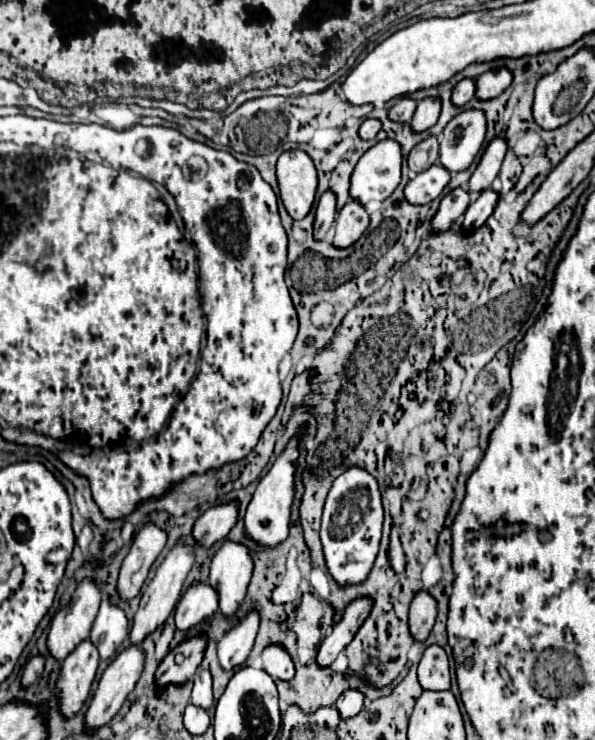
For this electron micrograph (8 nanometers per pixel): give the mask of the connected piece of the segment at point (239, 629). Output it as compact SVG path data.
M251 609L243 619L237 619L237 623L229 631L225 631L225 635L217 643L217 655L223 669L235 669L243 665L255 643L257 631L259 631L257 609Z

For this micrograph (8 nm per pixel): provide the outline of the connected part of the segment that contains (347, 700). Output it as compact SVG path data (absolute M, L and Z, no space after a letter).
M349 689L337 699L335 705L337 705L341 717L353 717L363 709L363 699L365 699L365 695L359 689Z

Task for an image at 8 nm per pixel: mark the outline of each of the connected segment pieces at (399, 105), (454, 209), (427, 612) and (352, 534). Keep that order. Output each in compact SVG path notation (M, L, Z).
M403 97L399 99L391 111L389 111L389 119L397 121L397 123L409 123L413 119L413 113L417 109L417 101L411 99L411 97Z
M457 187L453 191L449 191L443 199L441 199L441 205L439 205L439 211L437 215L433 217L433 229L435 231L445 231L451 227L451 223L455 223L463 213L465 209L469 207L469 201L471 201L471 193L463 187Z
M429 591L417 593L411 601L411 611L409 611L409 629L415 637L417 643L423 643L433 629L437 617L437 601L429 595Z
M357 465L341 473L329 493L323 507L323 521L321 521L321 543L329 573L335 577L337 583L361 583L371 565L377 557L379 539L383 527L383 505L381 505L381 491L377 479Z

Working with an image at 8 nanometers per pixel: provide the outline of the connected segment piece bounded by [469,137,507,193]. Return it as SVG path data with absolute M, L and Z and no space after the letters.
M495 137L493 141L489 141L475 173L469 179L469 191L481 193L481 191L491 187L493 179L497 177L497 173L501 169L505 153L507 153L507 141L503 137Z

